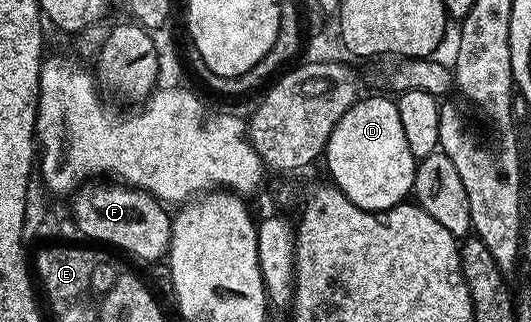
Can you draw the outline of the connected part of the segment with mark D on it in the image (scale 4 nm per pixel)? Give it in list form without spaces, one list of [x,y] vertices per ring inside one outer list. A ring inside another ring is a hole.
[[[366,94],[355,101],[336,122],[326,144],[325,160],[334,187],[369,212],[387,212],[413,193],[416,161],[404,138],[398,105],[386,96]]]

